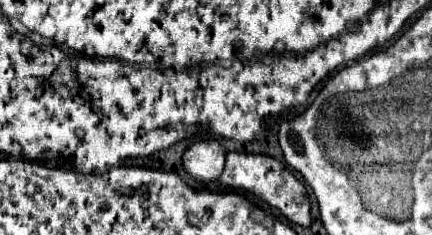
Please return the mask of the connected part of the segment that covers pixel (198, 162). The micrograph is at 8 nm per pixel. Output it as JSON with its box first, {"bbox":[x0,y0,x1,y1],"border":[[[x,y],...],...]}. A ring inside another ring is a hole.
{"bbox":[183,141,225,183],"border":[[[197,141],[183,155],[183,167],[189,177],[201,183],[219,179],[225,163],[225,151],[217,141]]]}

